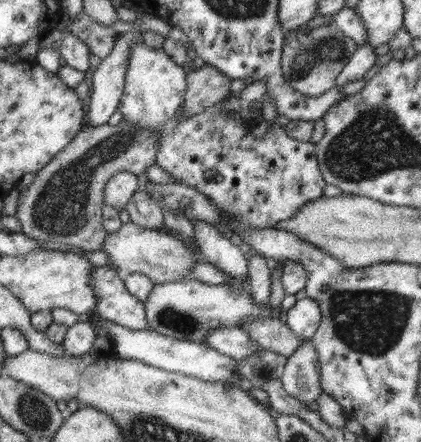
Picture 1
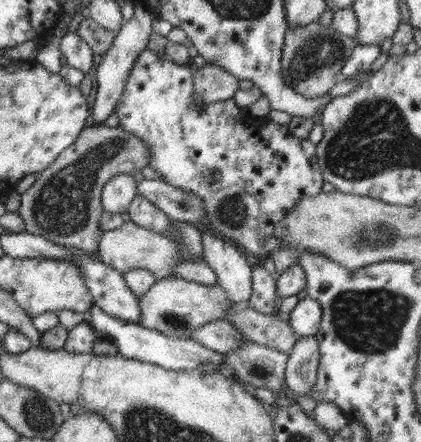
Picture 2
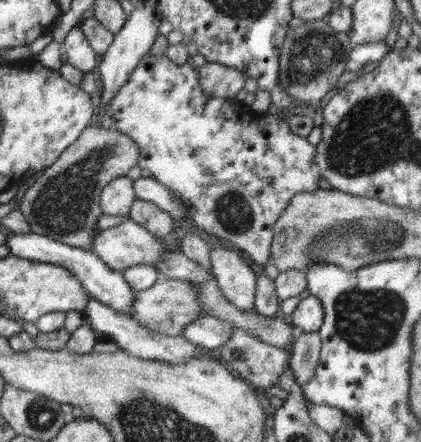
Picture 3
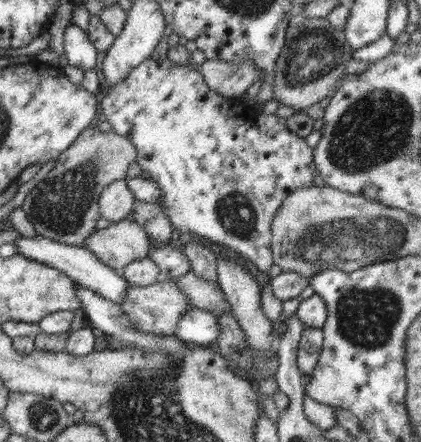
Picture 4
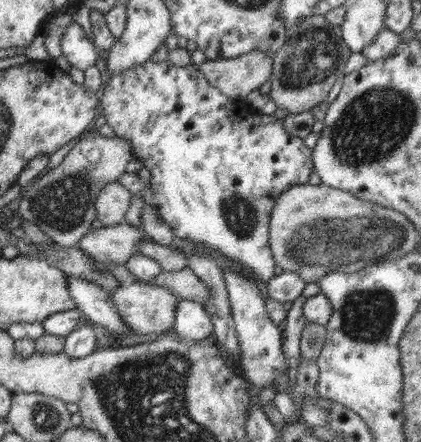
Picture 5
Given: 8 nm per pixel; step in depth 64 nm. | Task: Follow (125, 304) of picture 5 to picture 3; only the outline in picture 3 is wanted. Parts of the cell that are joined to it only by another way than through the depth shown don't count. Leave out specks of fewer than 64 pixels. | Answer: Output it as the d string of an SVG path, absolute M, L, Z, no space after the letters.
M178 279L158 280L150 288L136 291L129 310L130 316L136 319L140 326L166 335L182 334L191 322L195 322L205 313L208 312L199 301L197 288L192 283Z

